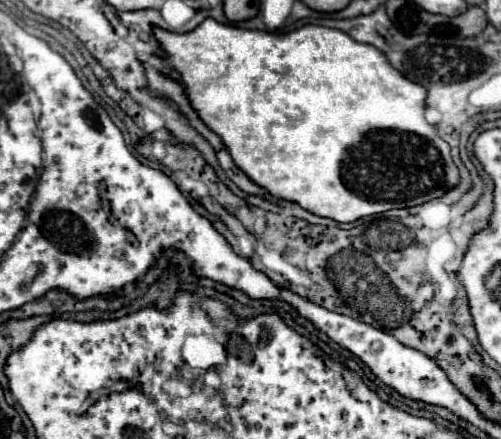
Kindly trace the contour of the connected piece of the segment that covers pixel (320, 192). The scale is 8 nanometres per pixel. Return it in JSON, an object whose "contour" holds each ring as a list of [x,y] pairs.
{"contour":[[[204,19],[194,31],[188,33],[170,33],[160,27],[154,29],[154,37],[160,45],[162,61],[164,65],[180,75],[180,83],[184,85],[186,97],[192,105],[192,109],[198,113],[198,117],[204,121],[204,125],[214,131],[226,149],[230,151],[234,163],[242,173],[248,175],[248,179],[262,189],[266,189],[270,195],[298,203],[306,211],[318,215],[318,217],[328,217],[340,223],[350,223],[360,217],[368,217],[374,213],[384,213],[388,209],[400,209],[400,207],[412,207],[420,205],[426,201],[432,201],[436,197],[442,197],[446,191],[450,191],[458,183],[458,169],[452,163],[450,157],[450,147],[444,139],[438,137],[436,129],[424,119],[424,99],[426,99],[426,89],[418,83],[408,81],[404,75],[400,75],[386,59],[382,51],[378,51],[372,45],[358,43],[346,33],[338,29],[328,29],[320,25],[304,25],[300,29],[288,31],[288,33],[268,33],[268,31],[250,31],[250,29],[240,29],[234,25],[224,25],[214,19]]]}

